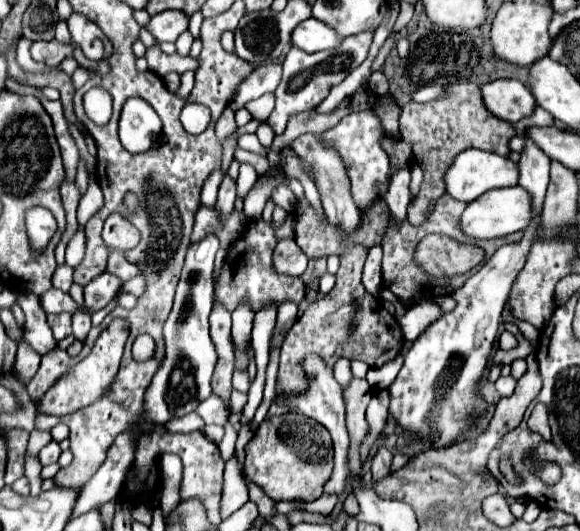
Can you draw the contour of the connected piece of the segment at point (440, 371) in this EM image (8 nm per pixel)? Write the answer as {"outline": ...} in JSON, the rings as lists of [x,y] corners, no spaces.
{"outline":[[[535,108],[533,116],[527,120],[519,120],[515,124],[517,136],[525,138],[525,150],[521,152],[519,162],[519,186],[531,194],[533,220],[523,230],[523,238],[519,242],[511,242],[501,246],[489,262],[481,266],[477,274],[473,274],[463,288],[455,290],[451,296],[457,300],[457,308],[427,326],[427,330],[413,342],[411,350],[405,354],[405,364],[399,370],[397,378],[389,386],[391,396],[391,416],[407,430],[411,430],[417,438],[431,442],[433,448],[443,448],[453,440],[463,438],[469,422],[483,414],[483,402],[477,398],[477,382],[483,378],[489,356],[493,348],[493,340],[497,336],[497,328],[501,322],[503,306],[509,298],[511,286],[517,274],[523,270],[527,254],[531,246],[537,242],[535,238],[541,226],[541,210],[543,198],[549,184],[549,156],[535,148],[533,140],[527,140],[525,128],[529,126],[551,126],[555,120],[543,108]]]}

